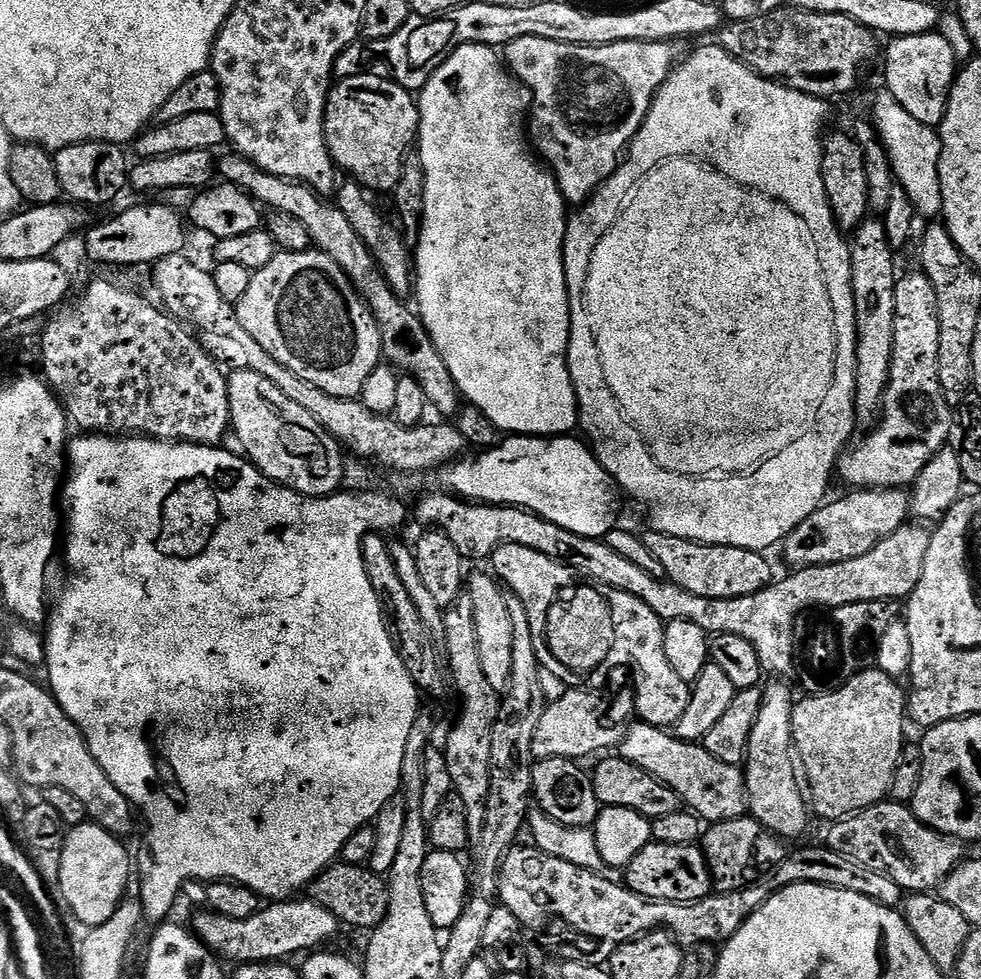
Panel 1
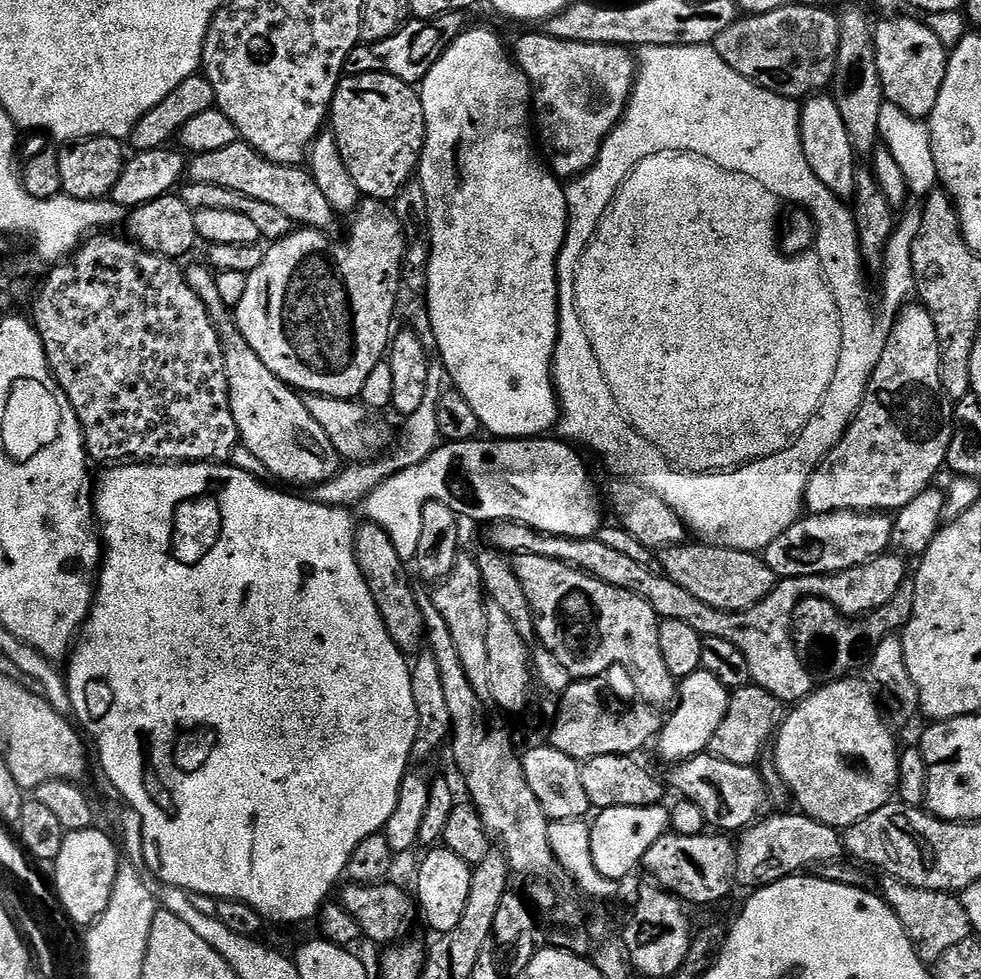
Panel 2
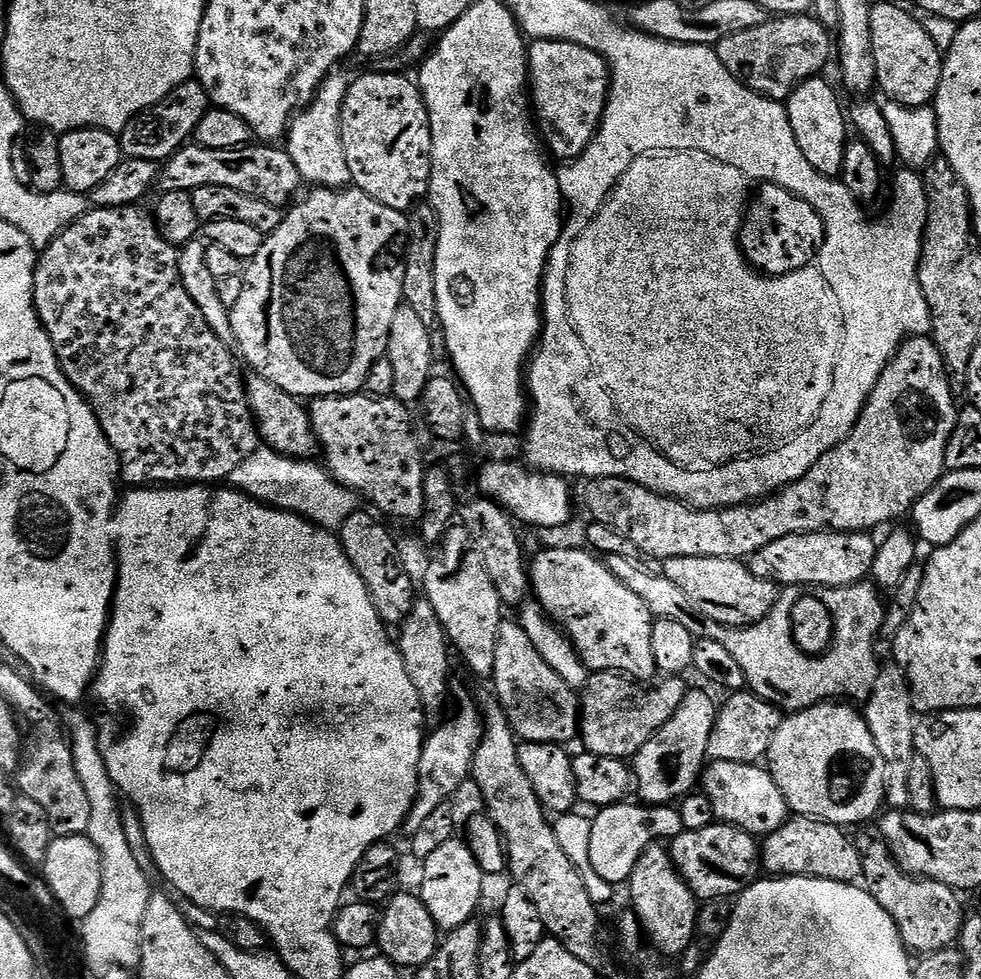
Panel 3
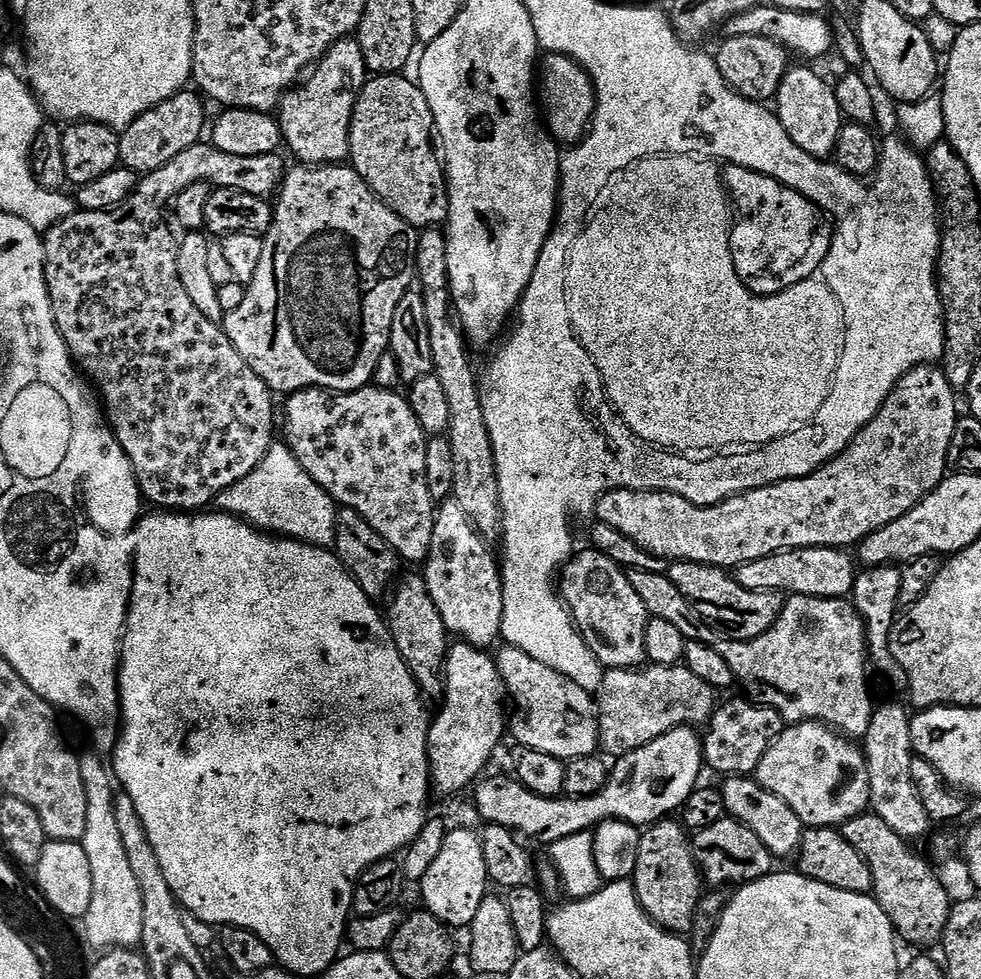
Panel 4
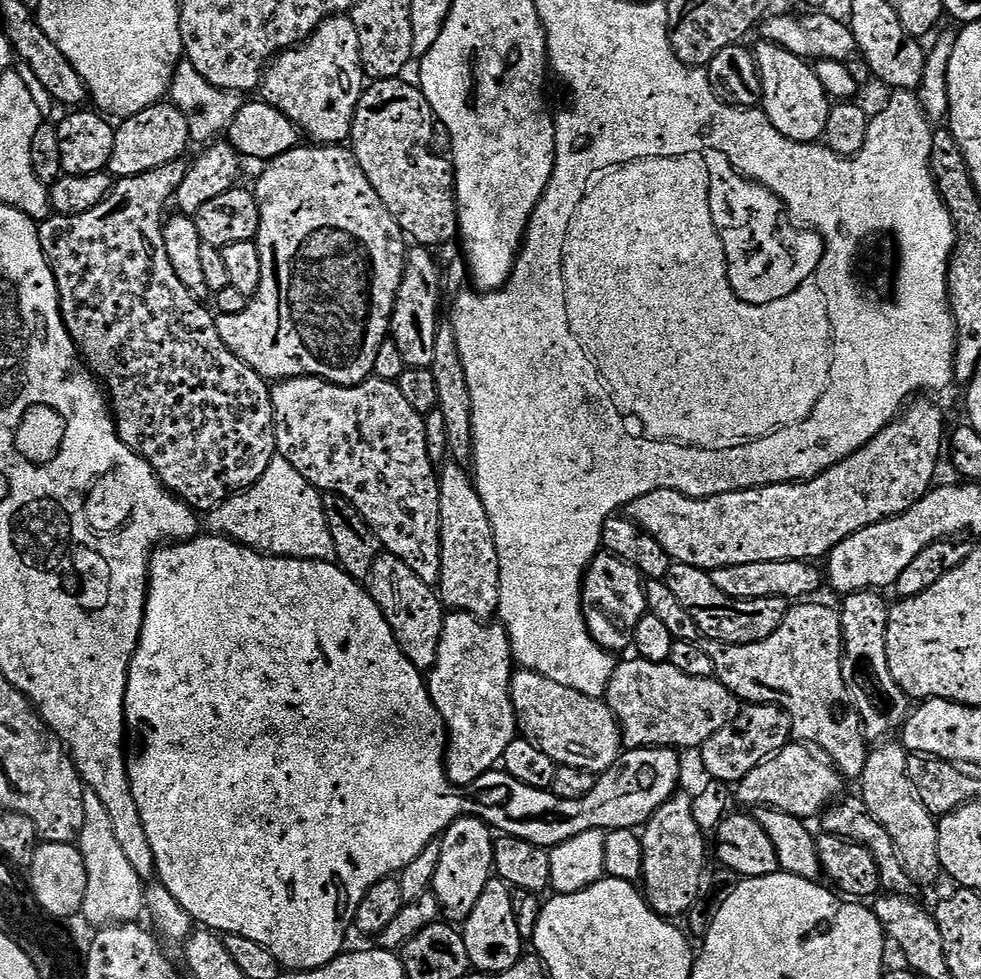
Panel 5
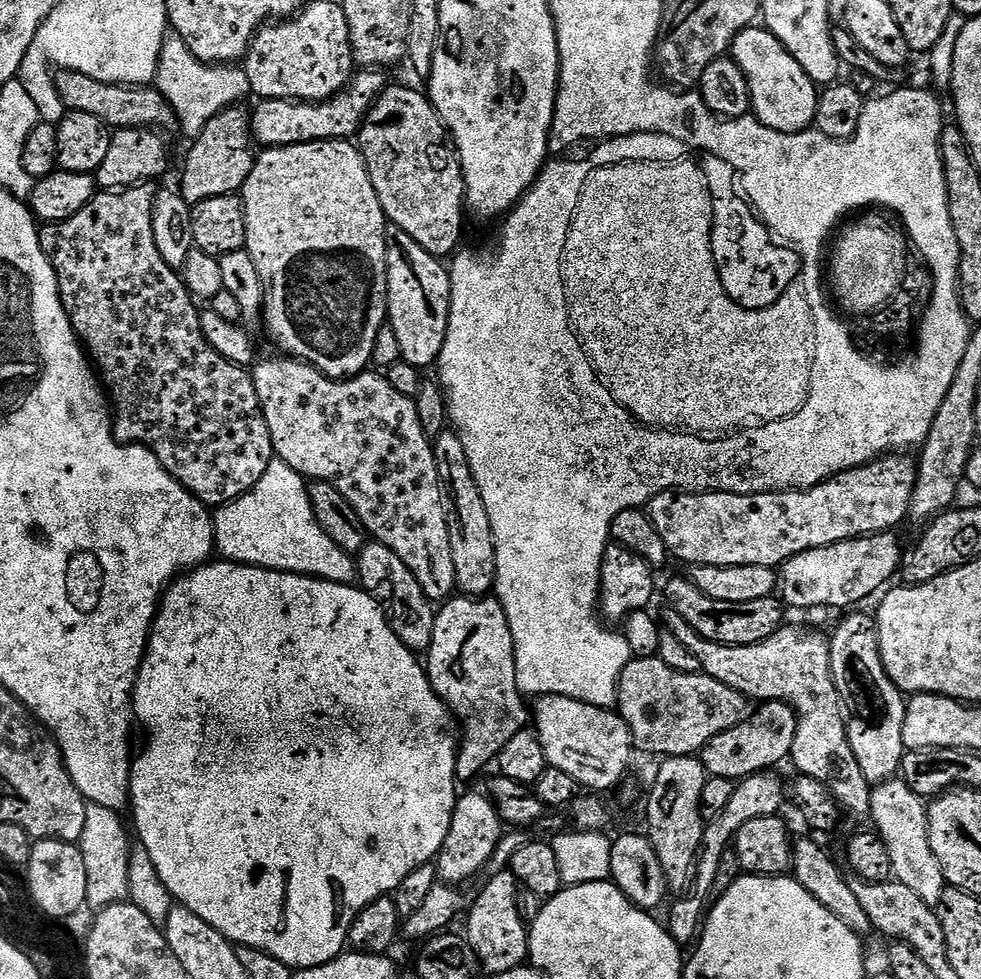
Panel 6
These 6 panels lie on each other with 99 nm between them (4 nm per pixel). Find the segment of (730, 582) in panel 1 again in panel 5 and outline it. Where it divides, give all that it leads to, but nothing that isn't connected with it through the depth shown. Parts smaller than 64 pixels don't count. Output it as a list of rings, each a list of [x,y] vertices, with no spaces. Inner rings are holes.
[[[673,562],[666,582],[670,586],[670,594],[674,594],[676,601],[690,614],[693,624],[700,629],[701,637],[723,644],[753,644],[762,642],[762,638],[770,638],[770,634],[782,626],[782,618],[786,618],[790,607],[789,601],[782,596],[753,600],[730,598],[730,594],[722,594],[722,590],[714,586],[705,569],[685,564]]]

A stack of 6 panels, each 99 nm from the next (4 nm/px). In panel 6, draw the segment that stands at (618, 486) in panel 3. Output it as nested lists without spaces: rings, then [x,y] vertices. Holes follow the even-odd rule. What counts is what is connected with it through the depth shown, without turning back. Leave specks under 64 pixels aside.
[[[889,454],[880,457],[878,460],[871,460],[869,464],[863,464],[857,468],[846,470],[837,476],[831,476],[824,484],[819,484],[813,488],[805,488],[803,492],[763,492],[753,496],[743,496],[742,494],[730,494],[729,492],[663,492],[658,494],[653,500],[649,500],[646,511],[650,522],[654,522],[654,530],[658,530],[658,535],[662,542],[666,542],[666,550],[673,561],[681,560],[687,566],[766,566],[773,570],[779,569],[794,554],[802,554],[806,550],[815,548],[825,548],[831,544],[837,544],[843,540],[856,540],[860,536],[875,536],[878,532],[899,529],[899,524],[904,518],[908,518],[912,505],[912,494],[916,485],[916,464],[907,460],[904,454]]]

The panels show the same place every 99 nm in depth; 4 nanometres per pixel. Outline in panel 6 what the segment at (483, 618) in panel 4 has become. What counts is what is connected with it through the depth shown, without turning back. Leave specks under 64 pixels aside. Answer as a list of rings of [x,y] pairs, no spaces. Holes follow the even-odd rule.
[[[445,430],[441,436],[435,437],[432,453],[438,466],[440,493],[444,496],[444,513],[446,526],[450,530],[450,555],[454,558],[456,587],[466,596],[487,597],[496,586],[496,547],[490,526],[490,514],[486,514],[486,502],[482,502],[478,482],[474,482],[474,474],[470,474],[470,462],[466,462],[466,450],[462,450],[462,442],[456,437],[455,431]]]

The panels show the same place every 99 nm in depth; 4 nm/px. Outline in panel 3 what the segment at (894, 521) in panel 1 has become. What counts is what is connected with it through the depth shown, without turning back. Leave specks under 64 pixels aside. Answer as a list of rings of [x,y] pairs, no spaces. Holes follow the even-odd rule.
[[[868,532],[790,534],[786,538],[778,538],[778,542],[770,542],[770,546],[762,546],[762,550],[747,557],[746,563],[758,578],[766,578],[781,586],[809,584],[812,590],[845,588],[869,579],[878,547],[877,541],[870,537]]]

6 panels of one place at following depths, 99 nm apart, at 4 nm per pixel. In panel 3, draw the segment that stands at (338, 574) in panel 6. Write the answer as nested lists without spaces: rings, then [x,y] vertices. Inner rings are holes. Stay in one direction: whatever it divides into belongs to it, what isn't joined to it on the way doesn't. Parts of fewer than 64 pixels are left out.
[[[261,446],[257,448],[253,456],[246,458],[246,462],[242,462],[242,466],[238,466],[238,470],[234,470],[234,474],[230,477],[230,484],[236,491],[245,492],[247,496],[260,501],[261,504],[281,508],[283,512],[297,512],[319,528],[339,530],[346,522],[346,518],[350,518],[350,514],[358,510],[358,504],[356,504],[358,497],[356,493],[336,481],[323,463],[311,464],[312,462],[308,458],[292,459],[289,456],[280,455],[270,447]]]

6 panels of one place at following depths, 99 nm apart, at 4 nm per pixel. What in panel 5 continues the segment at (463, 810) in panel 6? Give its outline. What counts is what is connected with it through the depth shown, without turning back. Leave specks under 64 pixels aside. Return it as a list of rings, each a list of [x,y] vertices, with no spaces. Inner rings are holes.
[[[461,816],[439,837],[438,843],[438,871],[434,873],[430,891],[436,895],[445,921],[463,922],[468,919],[470,910],[474,910],[482,890],[486,890],[486,882],[493,879],[494,832],[477,816]]]

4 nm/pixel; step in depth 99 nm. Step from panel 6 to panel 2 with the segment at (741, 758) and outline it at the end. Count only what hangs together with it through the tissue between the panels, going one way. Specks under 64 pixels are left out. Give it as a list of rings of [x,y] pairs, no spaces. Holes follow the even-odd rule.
[[[751,683],[744,688],[735,689],[728,698],[726,718],[722,718],[714,738],[710,738],[708,752],[722,758],[722,762],[734,762],[734,766],[750,768],[759,765],[764,747],[767,744],[769,747],[770,741],[778,731],[780,708],[782,708],[781,701],[776,700],[774,694],[759,688],[757,684]]]

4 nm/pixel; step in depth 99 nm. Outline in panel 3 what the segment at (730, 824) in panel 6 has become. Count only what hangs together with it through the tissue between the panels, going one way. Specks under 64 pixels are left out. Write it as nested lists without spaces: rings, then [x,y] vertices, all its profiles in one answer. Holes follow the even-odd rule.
[[[848,702],[815,704],[801,712],[785,715],[770,742],[766,767],[774,782],[778,782],[778,790],[782,790],[789,809],[797,816],[809,816],[841,826],[864,824],[886,804],[886,766],[882,762],[882,754],[874,744],[874,734],[864,720],[863,711]]]

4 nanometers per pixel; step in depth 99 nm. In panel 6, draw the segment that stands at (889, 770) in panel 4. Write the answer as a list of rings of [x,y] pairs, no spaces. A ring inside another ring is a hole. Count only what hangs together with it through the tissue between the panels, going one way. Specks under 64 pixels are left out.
[[[902,778],[884,780],[872,788],[870,798],[871,827],[882,838],[886,854],[890,854],[890,866],[895,883],[914,890],[922,902],[939,905],[946,881],[934,854],[928,845],[925,797],[914,794]]]

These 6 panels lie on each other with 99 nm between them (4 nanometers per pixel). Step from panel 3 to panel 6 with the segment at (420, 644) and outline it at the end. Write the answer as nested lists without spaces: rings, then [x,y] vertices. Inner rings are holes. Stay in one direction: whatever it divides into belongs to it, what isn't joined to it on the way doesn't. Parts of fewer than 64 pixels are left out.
[[[375,542],[365,544],[363,550],[355,557],[355,561],[359,587],[369,592],[380,603],[394,634],[398,634],[400,641],[411,652],[427,653],[430,642],[434,638],[437,609],[433,601],[426,598],[422,586],[418,586],[418,578],[410,574],[406,562],[402,562],[402,558],[394,554],[394,550]]]

